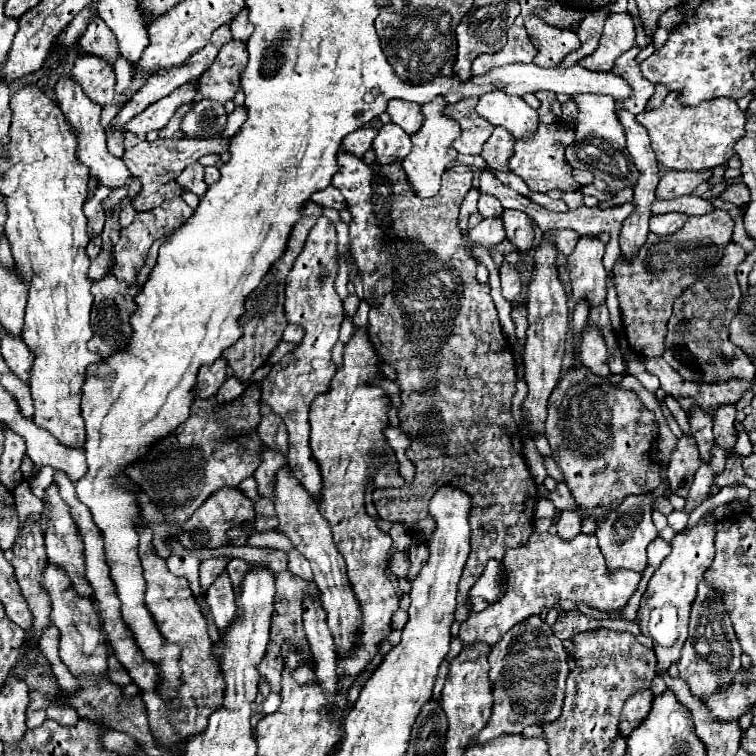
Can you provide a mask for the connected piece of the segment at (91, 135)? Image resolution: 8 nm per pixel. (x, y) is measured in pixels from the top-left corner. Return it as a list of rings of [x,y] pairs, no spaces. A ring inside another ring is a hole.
[[[61,77],[57,87],[57,101],[61,105],[61,111],[67,119],[67,123],[73,127],[73,135],[77,137],[77,157],[81,159],[83,165],[89,167],[89,177],[95,177],[99,185],[111,187],[111,189],[119,189],[123,185],[129,183],[129,169],[123,163],[123,159],[113,157],[107,151],[107,143],[105,143],[105,131],[99,123],[99,115],[101,115],[101,107],[97,103],[91,103],[91,99],[87,99],[87,95],[83,95],[83,89],[71,79],[71,77]]]

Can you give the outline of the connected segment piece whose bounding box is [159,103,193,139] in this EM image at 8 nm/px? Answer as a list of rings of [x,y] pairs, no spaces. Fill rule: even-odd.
[[[193,103],[181,105],[181,107],[175,111],[175,115],[171,117],[171,121],[159,131],[159,137],[161,137],[161,139],[189,139],[189,137],[181,131],[181,121],[183,121],[183,117],[185,117],[191,109],[193,109]]]

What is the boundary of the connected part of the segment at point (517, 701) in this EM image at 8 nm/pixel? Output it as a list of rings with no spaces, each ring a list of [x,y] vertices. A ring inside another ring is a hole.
[[[535,617],[519,627],[507,631],[507,635],[491,647],[487,657],[491,669],[491,689],[493,689],[493,715],[487,727],[475,737],[475,743],[483,745],[501,735],[521,733],[529,725],[545,725],[557,721],[565,697],[565,679],[569,675],[567,651],[561,641],[551,631],[539,631],[545,623]]]

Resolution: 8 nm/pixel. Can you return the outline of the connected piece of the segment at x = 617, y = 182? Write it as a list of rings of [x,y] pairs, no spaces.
[[[575,95],[573,101],[577,103],[579,117],[577,117],[577,129],[575,129],[575,141],[567,147],[567,161],[575,169],[587,169],[595,177],[603,179],[611,191],[619,191],[627,185],[635,185],[635,179],[639,179],[639,171],[635,171],[635,165],[631,163],[631,155],[625,149],[625,133],[623,125],[619,123],[619,117],[615,113],[615,99],[609,95]]]

